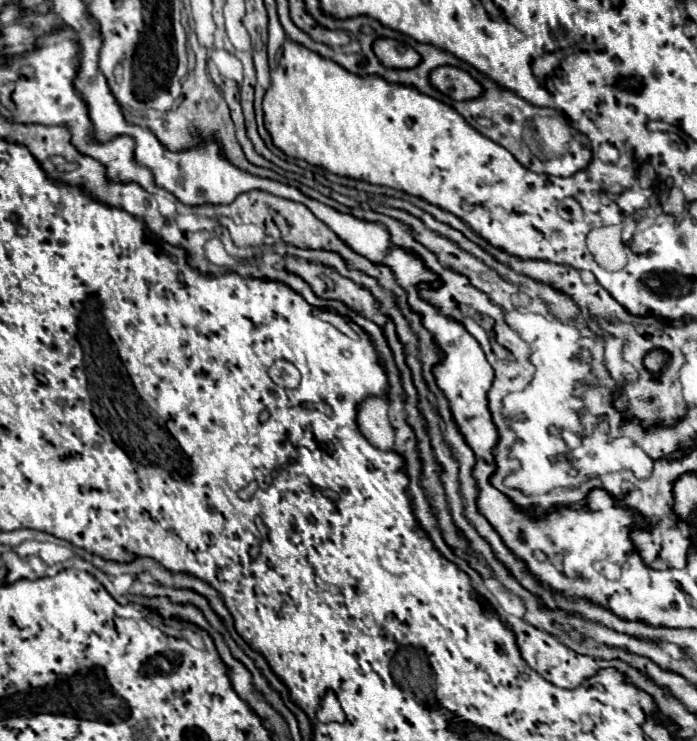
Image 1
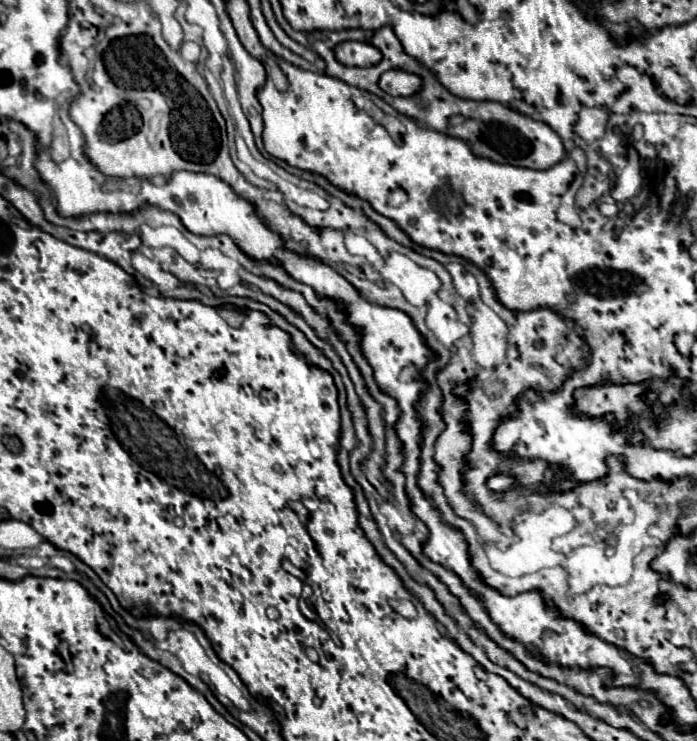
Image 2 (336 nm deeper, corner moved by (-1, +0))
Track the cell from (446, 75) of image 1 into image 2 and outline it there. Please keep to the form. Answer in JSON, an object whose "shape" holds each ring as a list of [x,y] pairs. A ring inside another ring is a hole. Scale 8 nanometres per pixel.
{"shape":[[[389,70],[379,80],[381,88],[391,96],[413,96],[423,88],[423,80],[417,74],[405,70]]]}

